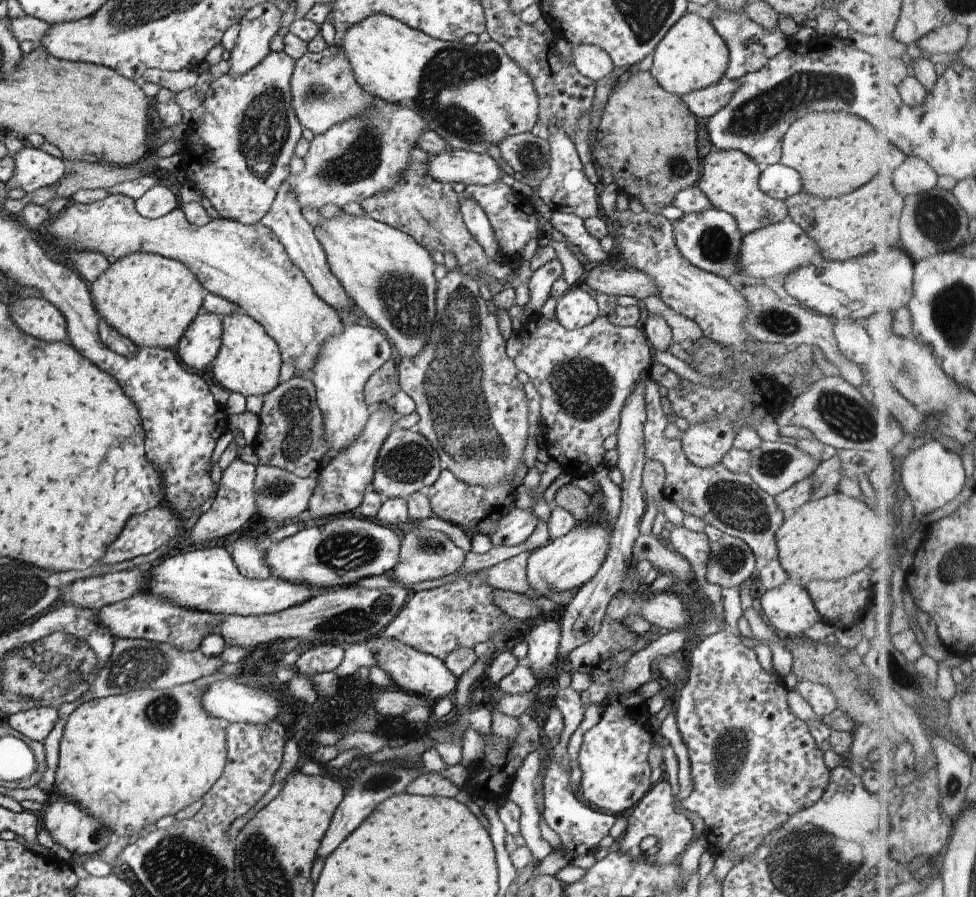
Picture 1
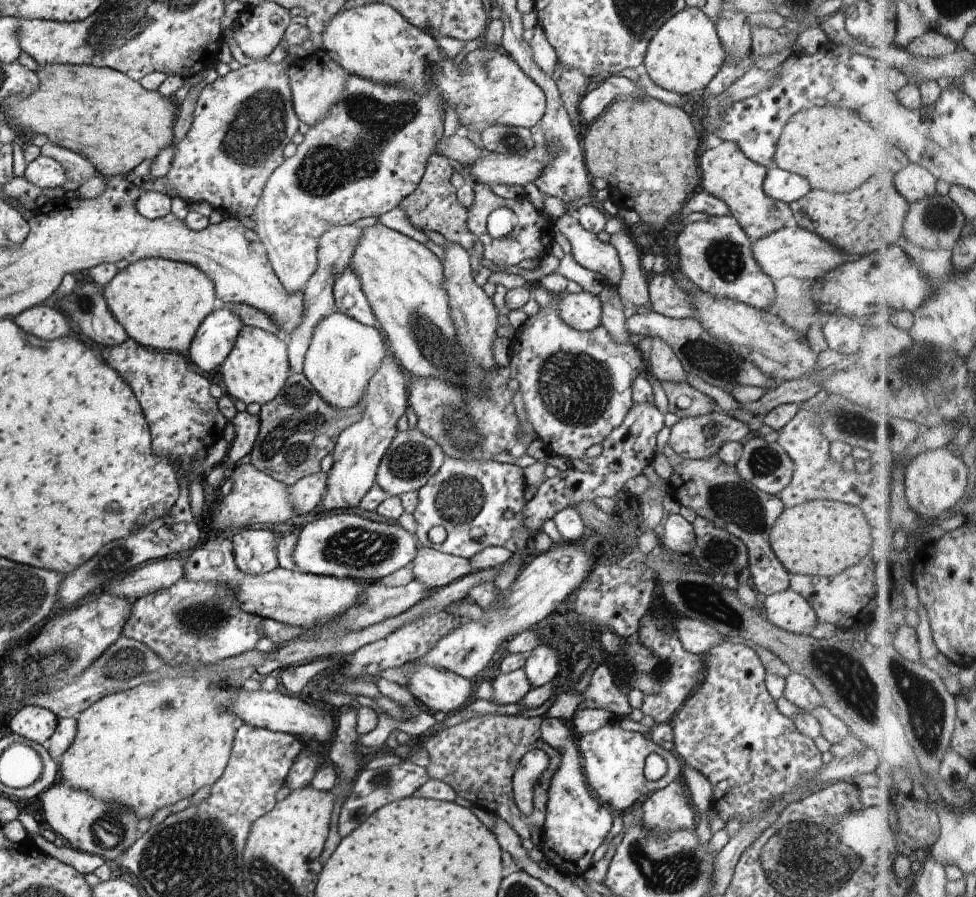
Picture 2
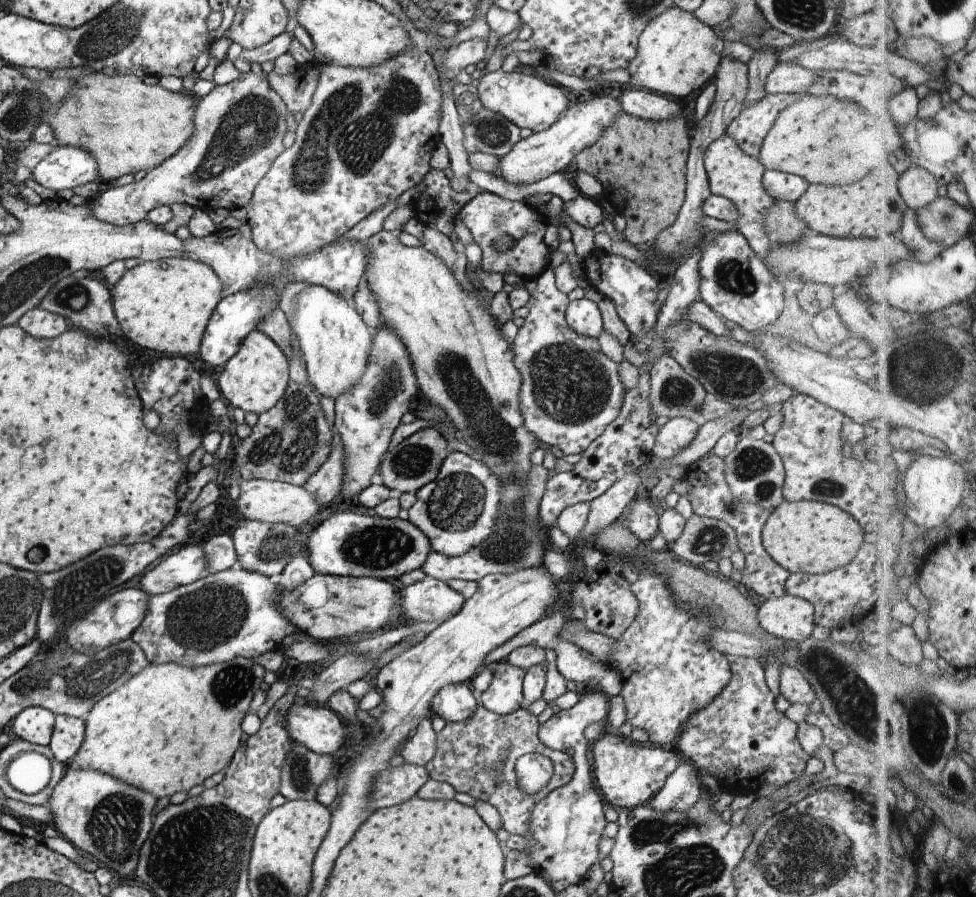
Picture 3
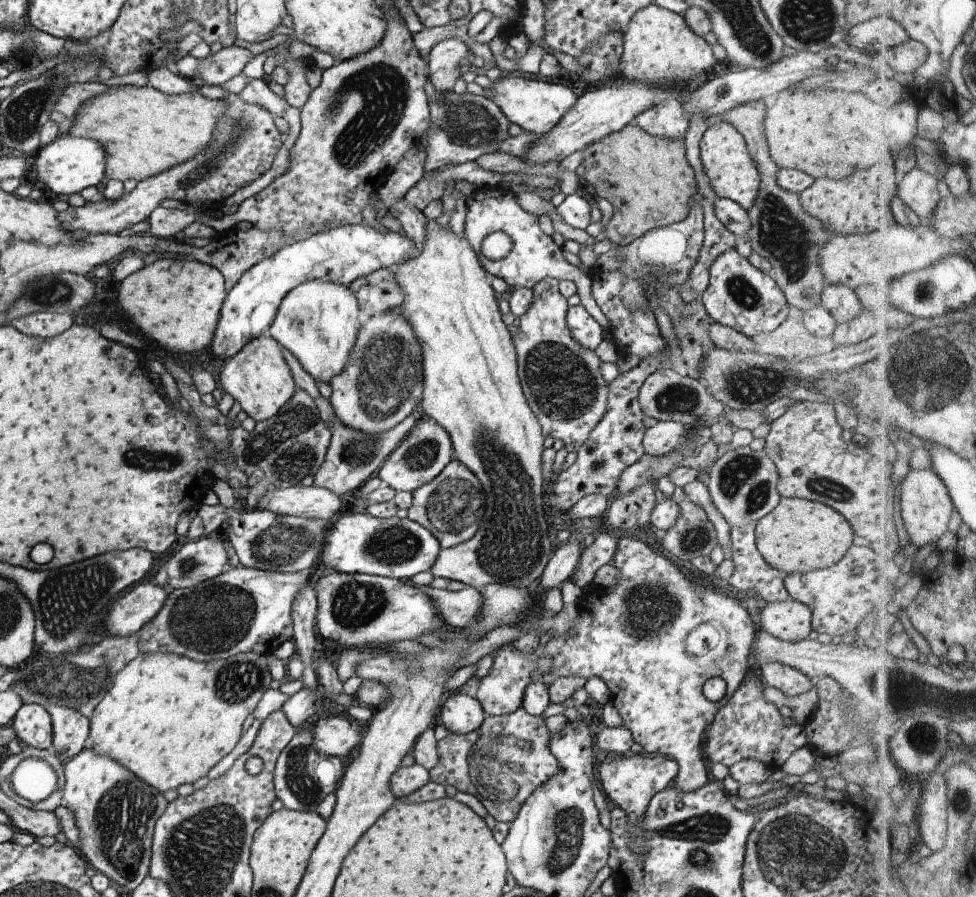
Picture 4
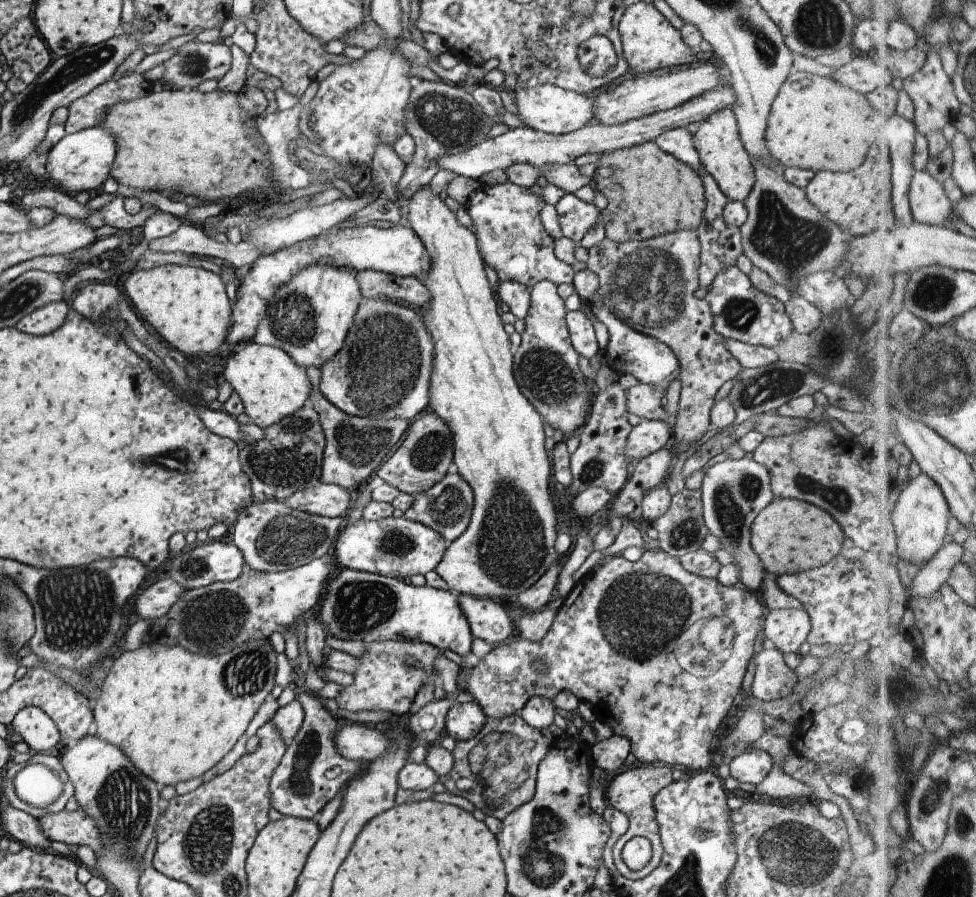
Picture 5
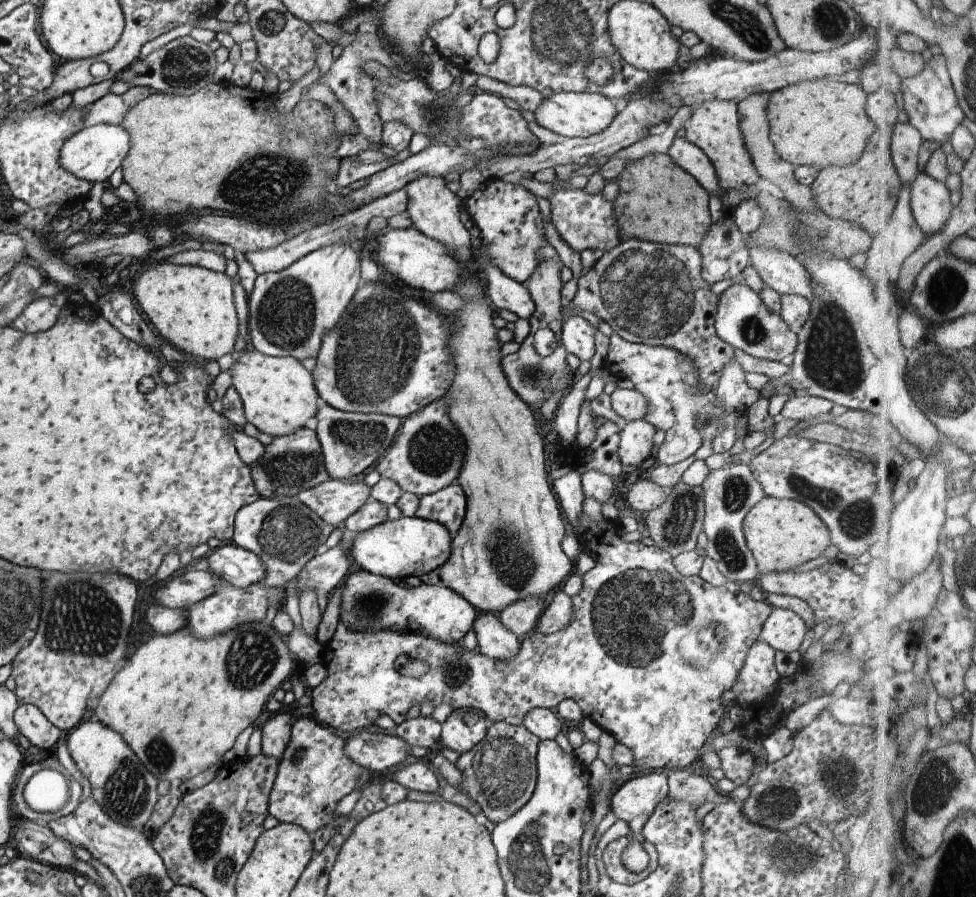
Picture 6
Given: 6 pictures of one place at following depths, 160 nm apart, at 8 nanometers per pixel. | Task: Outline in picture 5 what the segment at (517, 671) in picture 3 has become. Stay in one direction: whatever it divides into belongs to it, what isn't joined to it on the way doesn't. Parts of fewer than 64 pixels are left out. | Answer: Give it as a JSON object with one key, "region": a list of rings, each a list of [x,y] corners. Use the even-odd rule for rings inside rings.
{"region":[[[643,550],[643,555],[638,561],[628,561],[624,555],[622,554],[616,554],[615,556],[612,556],[611,558],[608,558],[604,565],[596,568],[593,571],[588,572],[586,575],[584,575],[580,580],[575,582],[574,588],[567,594],[566,598],[564,598],[565,601],[562,603],[561,607],[559,608],[559,611],[556,613],[554,622],[552,623],[552,626],[550,627],[550,630],[546,633],[546,636],[542,638],[542,640],[539,640],[538,642],[530,642],[529,640],[523,639],[520,637],[517,633],[513,635],[513,638],[509,638],[505,643],[499,644],[495,648],[493,648],[485,657],[483,660],[476,660],[474,659],[474,666],[472,667],[472,670],[469,672],[469,676],[467,677],[467,682],[464,683],[461,680],[461,668],[459,670],[458,675],[458,683],[460,683],[463,686],[463,690],[466,692],[469,692],[478,700],[478,704],[482,707],[482,710],[484,711],[484,714],[490,718],[490,719],[503,719],[507,716],[515,715],[516,713],[520,712],[521,708],[530,700],[534,695],[542,695],[545,696],[546,699],[552,700],[556,694],[560,693],[561,690],[568,689],[569,691],[572,691],[574,695],[576,695],[581,701],[588,701],[591,702],[594,706],[594,709],[596,710],[596,713],[598,715],[598,718],[600,718],[601,721],[606,721],[607,723],[611,724],[611,727],[613,728],[613,732],[619,735],[624,735],[629,738],[629,741],[631,742],[631,752],[634,754],[634,756],[637,758],[637,764],[660,764],[660,762],[664,762],[664,764],[668,764],[671,768],[673,767],[681,767],[686,774],[696,774],[696,773],[703,773],[711,769],[712,764],[712,754],[714,751],[714,746],[712,743],[712,738],[714,738],[714,731],[718,730],[718,726],[722,724],[722,720],[728,716],[728,712],[730,712],[730,708],[732,708],[732,702],[734,702],[734,698],[736,698],[736,694],[741,692],[741,686],[742,686],[742,680],[744,680],[744,673],[746,672],[746,666],[752,658],[752,654],[754,652],[753,646],[754,646],[754,640],[756,640],[756,634],[760,632],[760,630],[763,628],[763,622],[766,616],[767,608],[764,606],[764,603],[761,604],[761,596],[756,596],[753,594],[752,591],[749,591],[744,586],[736,585],[727,587],[724,586],[720,581],[717,579],[711,579],[708,577],[701,577],[700,575],[692,574],[691,572],[688,572],[683,566],[679,559],[676,557],[673,557],[672,555],[669,555],[667,552],[664,552],[661,550]],[[539,656],[547,656],[551,659],[551,663],[549,664],[550,668],[546,671],[540,671],[537,670],[535,658],[538,658]]]}

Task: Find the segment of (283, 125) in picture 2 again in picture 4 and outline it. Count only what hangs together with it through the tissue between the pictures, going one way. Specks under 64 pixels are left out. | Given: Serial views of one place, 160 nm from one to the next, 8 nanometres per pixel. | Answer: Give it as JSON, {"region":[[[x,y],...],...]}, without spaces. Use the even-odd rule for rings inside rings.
{"region":[[[229,93],[222,100],[226,105],[225,113],[220,116],[219,121],[215,124],[213,139],[203,151],[193,156],[193,159],[175,164],[174,167],[160,172],[159,175],[141,180],[131,192],[124,192],[118,200],[111,201],[103,197],[97,202],[88,202],[81,207],[70,206],[68,210],[59,212],[58,219],[62,228],[71,231],[75,239],[87,237],[89,234],[122,233],[129,231],[129,228],[134,226],[134,224],[146,220],[150,213],[159,207],[160,202],[168,200],[168,198],[170,200],[178,200],[178,202],[186,202],[188,205],[198,204],[198,202],[201,202],[201,204],[218,202],[218,204],[221,204],[218,208],[221,209],[223,202],[230,198],[238,189],[254,182],[262,174],[268,172],[284,141],[284,137],[274,125],[273,114],[259,104],[247,103],[239,97],[238,93]]]}

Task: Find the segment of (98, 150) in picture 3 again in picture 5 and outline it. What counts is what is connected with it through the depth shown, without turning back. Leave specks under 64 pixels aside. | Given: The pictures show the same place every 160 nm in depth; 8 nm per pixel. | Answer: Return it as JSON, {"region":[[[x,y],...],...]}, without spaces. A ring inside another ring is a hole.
{"region":[[[164,89],[122,101],[111,106],[98,126],[108,131],[116,141],[116,156],[110,174],[119,184],[140,190],[162,192],[164,189],[182,191],[183,196],[197,196],[203,202],[232,200],[238,194],[260,192],[268,187],[280,189],[266,180],[269,151],[257,130],[256,118],[240,106],[238,95],[216,89],[202,93],[196,89]]]}

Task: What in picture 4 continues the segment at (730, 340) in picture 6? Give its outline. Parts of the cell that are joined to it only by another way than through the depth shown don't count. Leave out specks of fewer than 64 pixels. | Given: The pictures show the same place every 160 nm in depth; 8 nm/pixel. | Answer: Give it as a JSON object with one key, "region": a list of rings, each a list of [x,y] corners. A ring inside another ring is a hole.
{"region":[[[735,247],[726,249],[709,268],[709,283],[706,290],[700,296],[700,301],[705,306],[712,321],[730,327],[735,325],[738,332],[744,333],[750,338],[761,332],[770,332],[780,326],[788,318],[789,304],[784,297],[784,291],[777,282],[764,271],[753,267],[749,258],[740,255]]]}

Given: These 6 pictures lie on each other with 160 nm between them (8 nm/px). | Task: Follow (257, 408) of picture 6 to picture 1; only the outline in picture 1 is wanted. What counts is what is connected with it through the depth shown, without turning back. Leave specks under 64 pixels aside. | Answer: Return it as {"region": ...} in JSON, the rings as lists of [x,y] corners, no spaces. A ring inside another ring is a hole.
{"region":[[[244,312],[223,316],[221,321],[222,344],[216,358],[212,361],[216,380],[230,392],[240,392],[244,398],[253,394],[269,393],[279,384],[278,379],[283,363],[276,341],[257,320]]]}

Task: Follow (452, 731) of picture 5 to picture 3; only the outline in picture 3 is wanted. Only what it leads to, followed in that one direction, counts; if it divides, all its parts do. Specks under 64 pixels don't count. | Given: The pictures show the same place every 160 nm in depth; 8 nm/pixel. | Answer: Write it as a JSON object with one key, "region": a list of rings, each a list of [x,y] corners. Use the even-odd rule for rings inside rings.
{"region":[[[467,682],[450,683],[431,700],[432,716],[440,716],[450,724],[471,719],[476,707],[472,687]]]}

